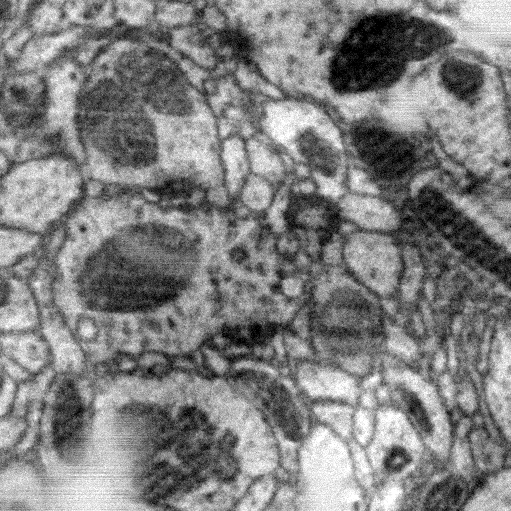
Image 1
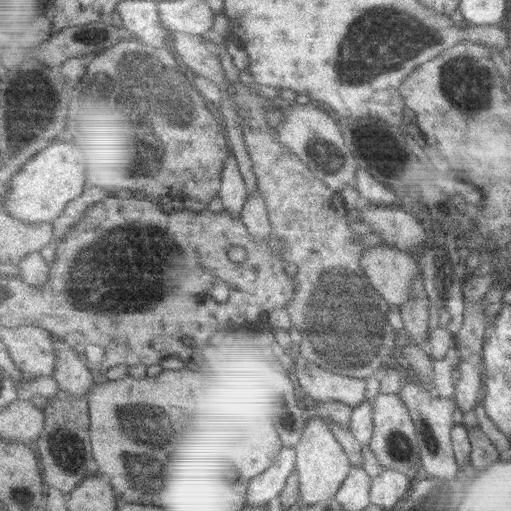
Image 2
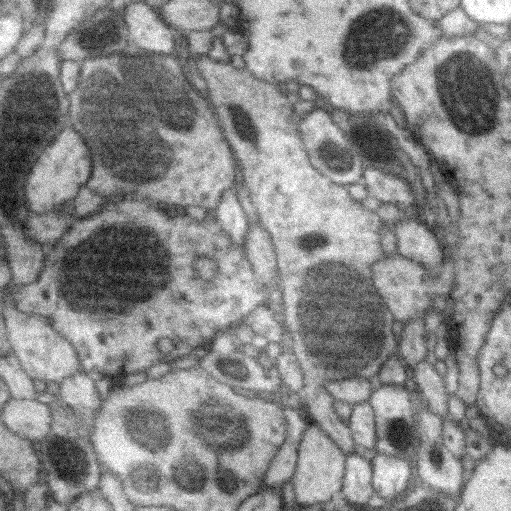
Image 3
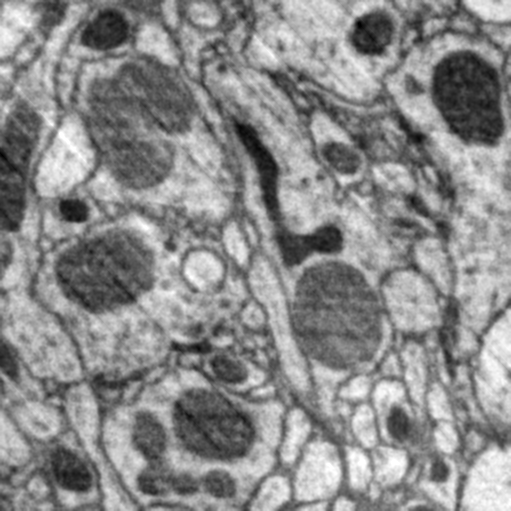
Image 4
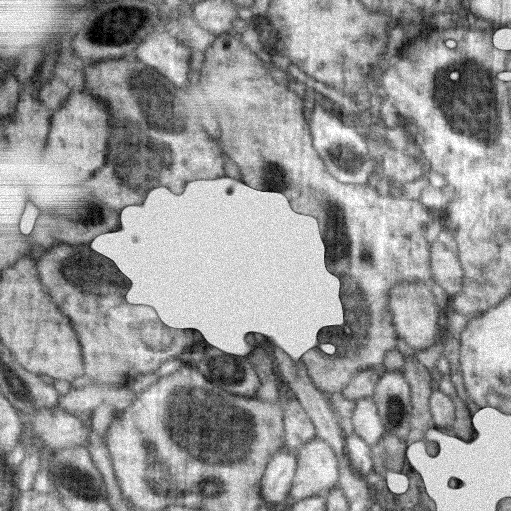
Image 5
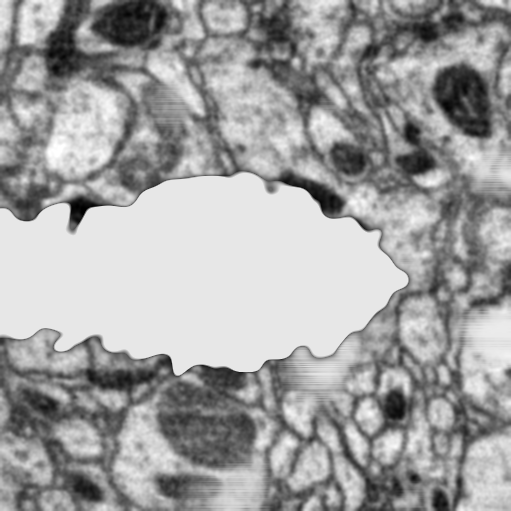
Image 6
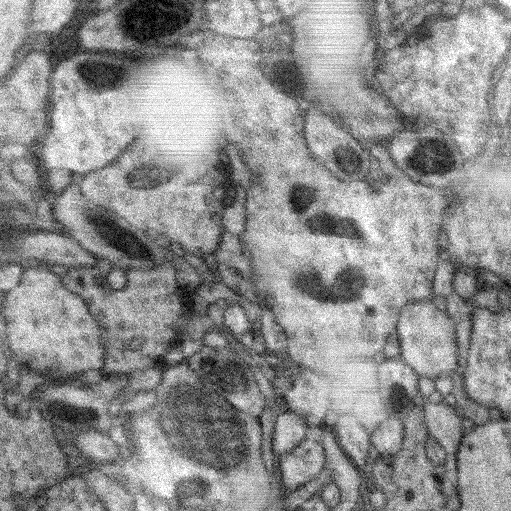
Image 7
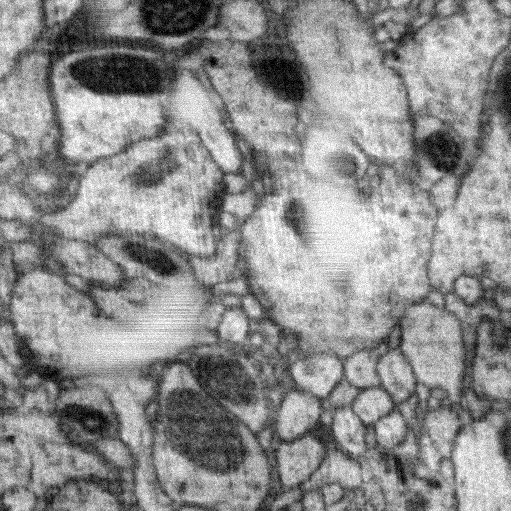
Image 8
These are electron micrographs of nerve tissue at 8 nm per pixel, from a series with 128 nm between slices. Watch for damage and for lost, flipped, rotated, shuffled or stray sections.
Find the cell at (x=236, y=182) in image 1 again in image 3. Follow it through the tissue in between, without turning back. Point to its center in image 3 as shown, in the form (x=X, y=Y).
(x=234, y=220)

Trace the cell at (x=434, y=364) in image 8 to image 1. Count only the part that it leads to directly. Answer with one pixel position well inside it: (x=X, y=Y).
(x=376, y=259)

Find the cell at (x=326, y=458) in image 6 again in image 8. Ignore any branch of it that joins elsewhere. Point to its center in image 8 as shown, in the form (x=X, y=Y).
(x=297, y=461)

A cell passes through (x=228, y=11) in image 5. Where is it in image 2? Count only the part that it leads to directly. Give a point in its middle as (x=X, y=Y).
(x=192, y=16)

